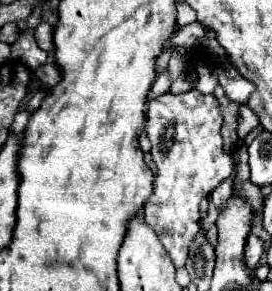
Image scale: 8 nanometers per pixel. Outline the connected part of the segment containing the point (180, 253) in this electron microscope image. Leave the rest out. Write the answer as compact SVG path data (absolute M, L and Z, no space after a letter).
M191 89L181 95L165 93L155 101L149 101L147 105L147 117L145 117L145 133L151 141L151 157L157 165L157 177L153 195L147 199L143 207L143 219L145 223L155 231L161 245L169 253L175 269L185 267L189 247L195 241L199 233L199 203L213 193L215 187L219 187L225 179L233 175L233 159L223 149L221 139L221 113L219 113L219 101L215 95L203 95L197 89Z

